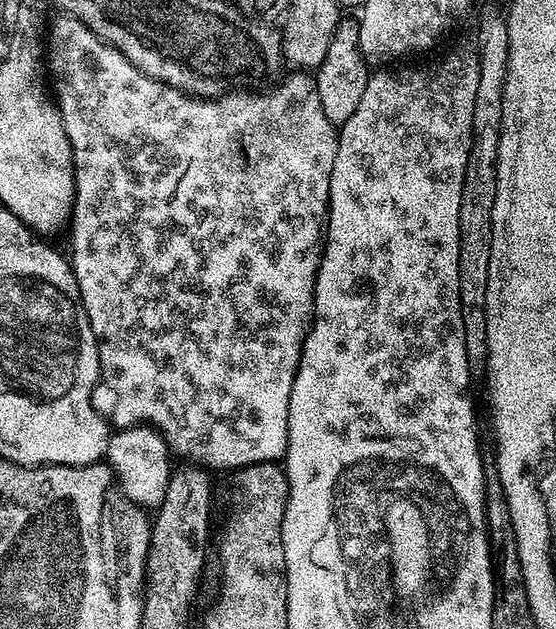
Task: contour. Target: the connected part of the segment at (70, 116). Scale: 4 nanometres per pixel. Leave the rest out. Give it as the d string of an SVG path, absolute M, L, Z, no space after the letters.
M58 16L48 26L48 70L58 81L58 94L56 90L56 105L62 113L64 128L68 132L70 147L74 153L74 212L72 215L72 227L74 235L70 238L69 260L70 266L76 276L76 284L80 288L80 296L84 308L88 312L88 320L92 324L92 332L98 337L98 373L100 375L101 389L110 393L110 414L108 422L114 428L129 428L132 426L149 426L158 431L175 455L178 454L190 464L197 464L211 471L227 470L233 472L244 466L260 464L261 462L278 462L285 459L286 445L288 444L288 410L292 400L293 384L296 380L298 365L302 359L302 345L306 342L306 335L310 333L310 327L314 324L314 289L318 280L318 269L321 268L322 255L324 253L324 235L330 212L330 181L332 180L332 164L336 164L336 152L338 151L338 130L335 123L324 116L324 104L320 104L318 84L313 77L306 72L290 72L286 79L275 90L266 90L263 94L258 92L227 92L214 98L198 98L185 94L183 90L169 86L164 82L158 82L150 78L140 68L132 65L115 46L102 41L90 31L80 20L69 16Z

